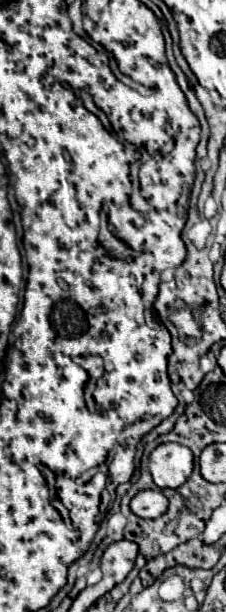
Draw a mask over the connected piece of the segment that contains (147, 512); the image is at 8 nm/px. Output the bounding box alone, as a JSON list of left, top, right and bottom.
[131,489,169,519]

